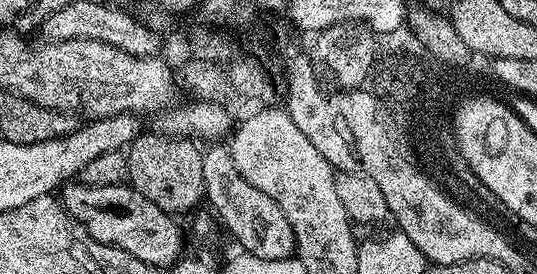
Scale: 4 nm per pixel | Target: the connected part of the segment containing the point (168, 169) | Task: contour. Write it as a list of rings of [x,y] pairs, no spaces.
[[[143,131],[129,144],[126,158],[126,175],[130,187],[135,188],[148,202],[156,202],[160,210],[171,214],[186,212],[203,203],[204,166],[203,149],[193,139],[171,136],[165,131]]]

